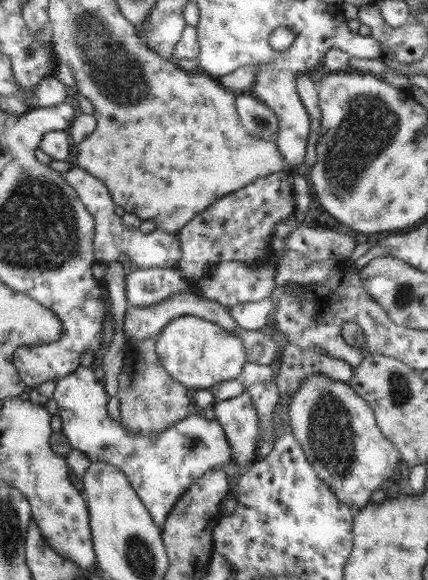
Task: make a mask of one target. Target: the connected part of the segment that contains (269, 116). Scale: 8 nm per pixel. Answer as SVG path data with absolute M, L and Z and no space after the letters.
M237 94L235 107L237 108L240 125L244 131L256 139L274 141L280 122L274 111L264 105L254 96Z

